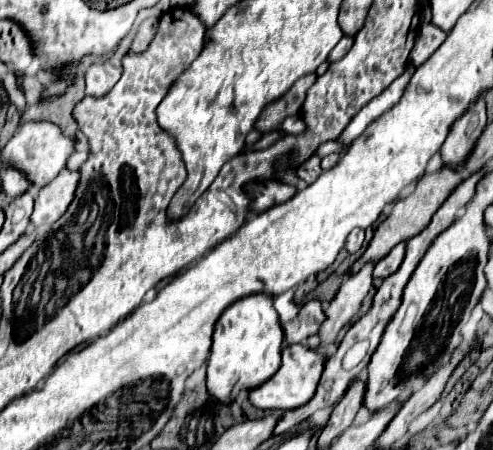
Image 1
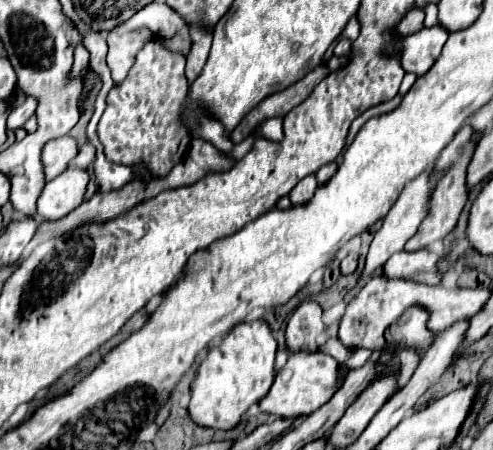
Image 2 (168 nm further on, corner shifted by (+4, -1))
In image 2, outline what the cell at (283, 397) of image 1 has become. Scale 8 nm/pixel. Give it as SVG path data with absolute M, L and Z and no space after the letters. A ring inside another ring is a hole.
M290 353L282 371L278 371L268 395L260 399L260 409L274 417L306 417L320 409L340 387L338 363L324 353Z

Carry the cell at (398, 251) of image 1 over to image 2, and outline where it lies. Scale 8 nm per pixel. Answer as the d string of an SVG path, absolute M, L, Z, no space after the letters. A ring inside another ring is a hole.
M426 249L422 251L400 251L392 255L384 265L386 279L412 279L426 285L440 283L440 273L436 269L436 261L440 257Z

